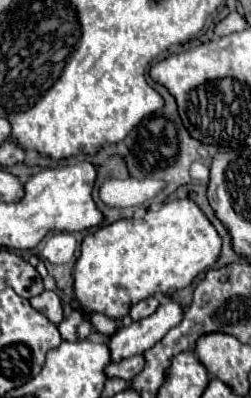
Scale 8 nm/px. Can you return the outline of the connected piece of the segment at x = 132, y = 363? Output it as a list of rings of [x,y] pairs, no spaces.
[[[136,354],[132,358],[126,358],[126,360],[120,360],[120,362],[110,362],[108,368],[106,368],[106,376],[108,378],[124,378],[124,380],[132,380],[136,374],[140,374],[144,368],[144,356],[142,354]]]

